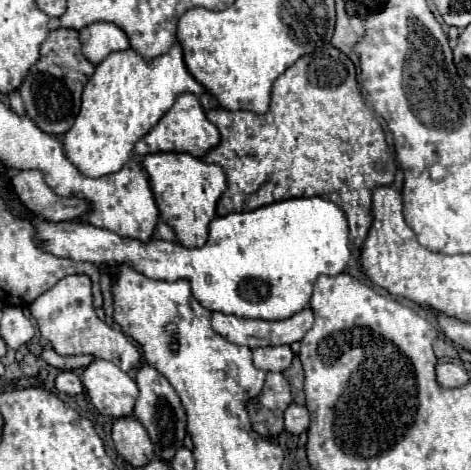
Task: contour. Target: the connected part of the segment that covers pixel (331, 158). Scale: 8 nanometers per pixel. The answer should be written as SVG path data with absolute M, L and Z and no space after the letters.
M323 47L313 55L301 57L273 83L271 105L265 115L257 115L251 111L233 113L227 109L213 109L207 113L207 119L219 129L221 141L203 157L203 161L221 165L227 177L227 191L221 195L217 203L217 215L253 211L261 205L269 205L291 197L323 197L335 203L339 209L343 209L349 221L349 241L353 257L361 255L363 241L373 221L371 185L391 185L397 165L391 155L393 152L385 141L385 133L381 129L384 119L369 103L362 89L361 71L358 79L355 77L355 65L347 55L343 55L339 49Z

